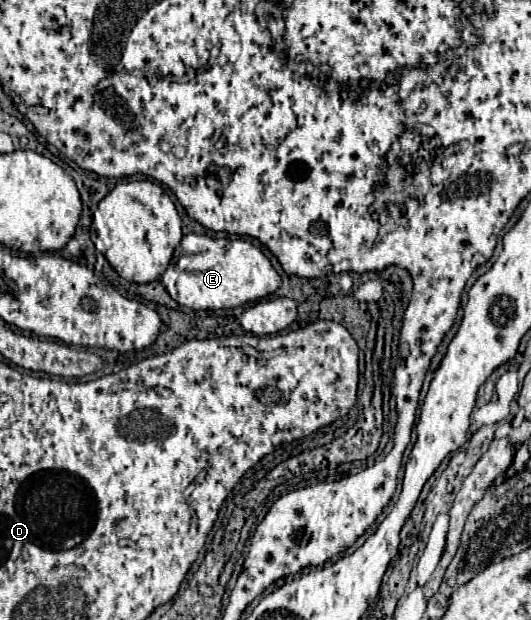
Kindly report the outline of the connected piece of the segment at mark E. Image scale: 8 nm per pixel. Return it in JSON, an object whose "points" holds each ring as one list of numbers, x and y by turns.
{"points":[[184,234,176,260,164,270,160,282,180,306,192,310,220,310,236,308,246,302,260,300,280,286,280,276,272,268,270,260,244,238,212,238,206,234]]}

